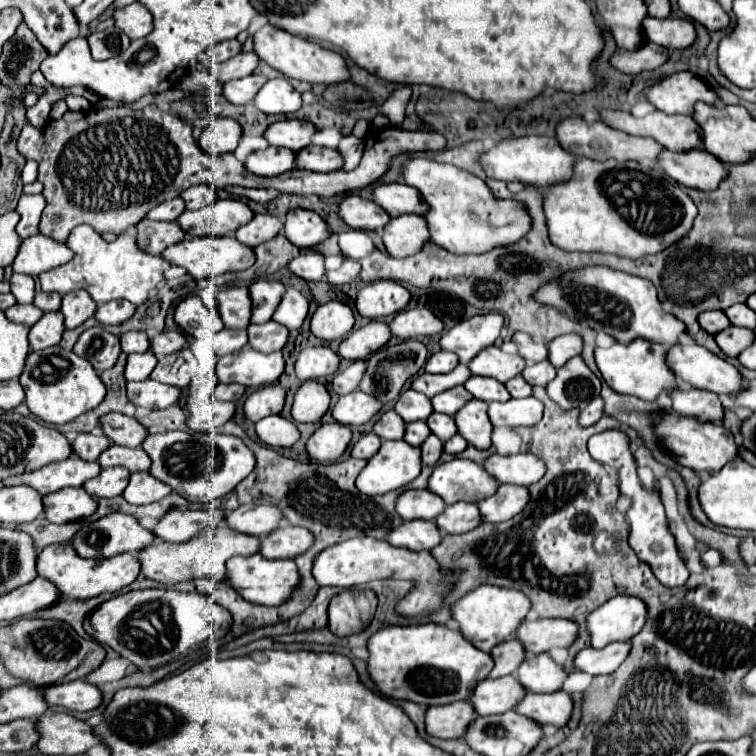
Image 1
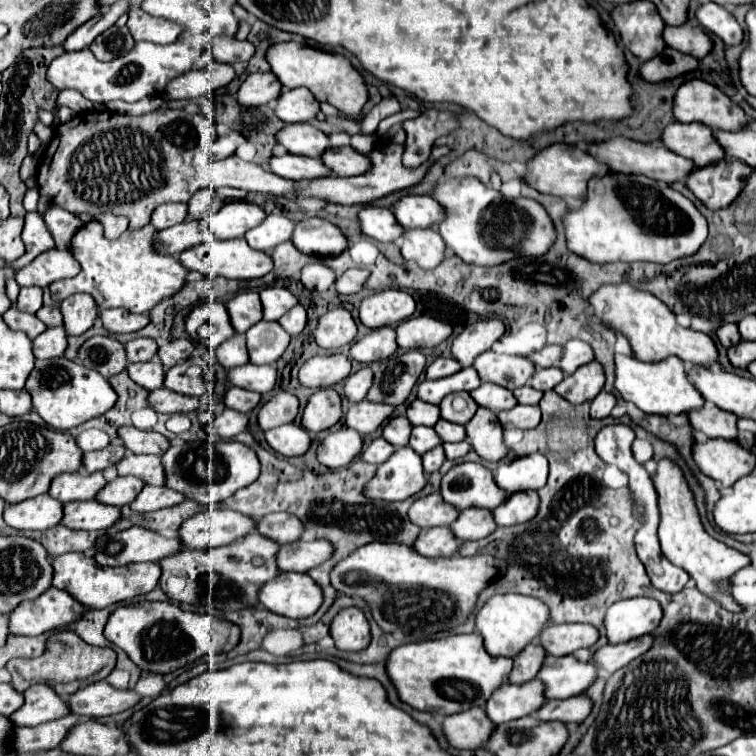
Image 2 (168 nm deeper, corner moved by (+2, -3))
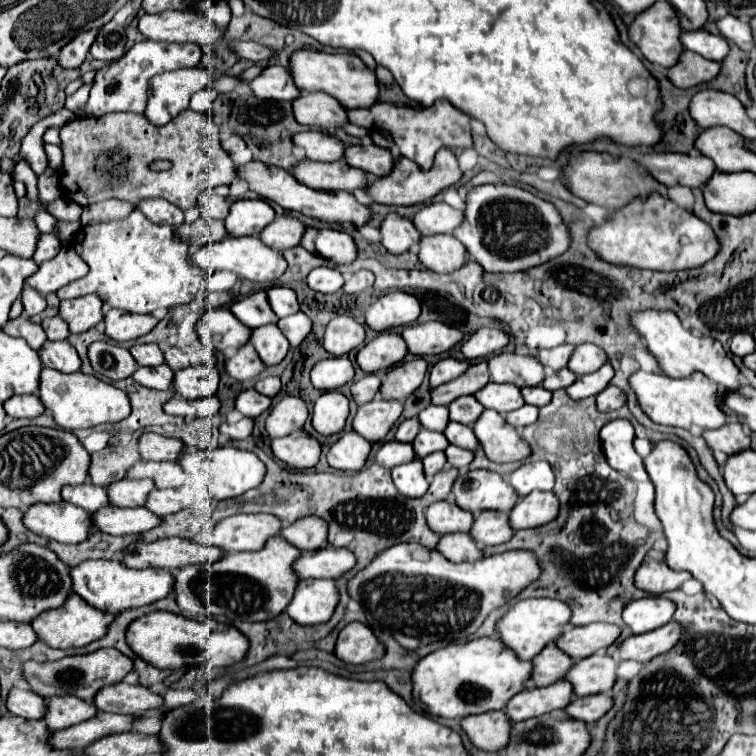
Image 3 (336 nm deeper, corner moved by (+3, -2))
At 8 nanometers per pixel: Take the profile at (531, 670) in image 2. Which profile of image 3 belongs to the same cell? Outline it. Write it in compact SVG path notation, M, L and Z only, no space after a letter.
M552 642L552 644L546 644L538 656L534 656L532 664L534 664L534 670L530 676L530 684L548 686L548 684L560 680L574 662L568 654L558 650L556 644Z

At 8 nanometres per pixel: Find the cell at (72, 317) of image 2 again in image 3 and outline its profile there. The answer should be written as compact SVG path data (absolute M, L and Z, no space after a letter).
M86 294L60 302L60 316L68 322L72 334L90 330L102 320L102 302L96 294Z

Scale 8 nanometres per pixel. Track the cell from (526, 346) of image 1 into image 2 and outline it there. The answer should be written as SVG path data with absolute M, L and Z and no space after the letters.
M547 345L543 347L541 351L535 351L529 355L529 359L541 369L541 367L555 367L559 365L559 359L561 359L561 353L563 353L563 347L561 345Z

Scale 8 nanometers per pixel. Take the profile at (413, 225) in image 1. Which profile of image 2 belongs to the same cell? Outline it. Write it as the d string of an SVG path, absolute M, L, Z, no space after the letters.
M407 229L401 253L407 261L415 261L421 269L435 269L445 259L445 241L437 229Z

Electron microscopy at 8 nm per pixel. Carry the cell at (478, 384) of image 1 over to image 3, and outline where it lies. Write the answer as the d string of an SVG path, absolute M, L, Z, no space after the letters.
M490 382L480 392L476 392L474 396L484 408L494 408L500 414L516 410L516 408L520 408L524 404L520 388L516 388L514 384Z

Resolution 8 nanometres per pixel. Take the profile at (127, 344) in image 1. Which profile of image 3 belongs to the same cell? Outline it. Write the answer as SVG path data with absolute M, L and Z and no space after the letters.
M136 344L130 348L134 360L140 366L158 366L164 364L164 354L158 348L158 344Z

